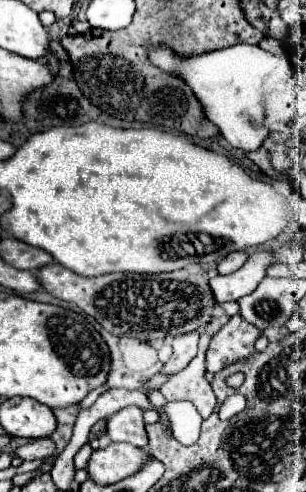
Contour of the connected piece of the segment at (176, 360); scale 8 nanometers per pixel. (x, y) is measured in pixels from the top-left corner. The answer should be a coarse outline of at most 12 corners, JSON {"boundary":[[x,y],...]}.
{"boundary":[[200,330],[176,336],[162,372],[174,374],[196,356]]}

